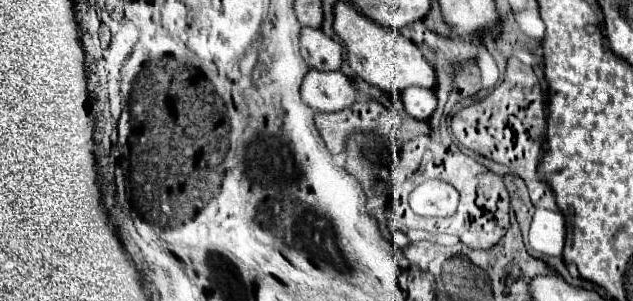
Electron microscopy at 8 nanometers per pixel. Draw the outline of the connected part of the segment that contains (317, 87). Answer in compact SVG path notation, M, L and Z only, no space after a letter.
M309 69L301 85L303 101L317 111L341 111L355 103L355 87L341 71Z

